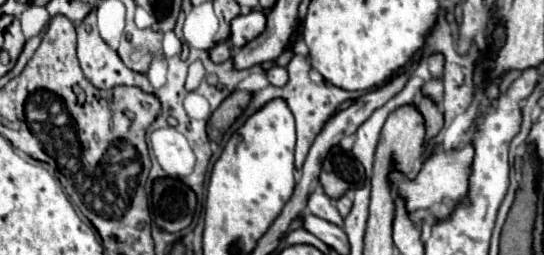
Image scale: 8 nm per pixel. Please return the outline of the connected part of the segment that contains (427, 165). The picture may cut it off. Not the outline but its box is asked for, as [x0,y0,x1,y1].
[390,145,474,225]

